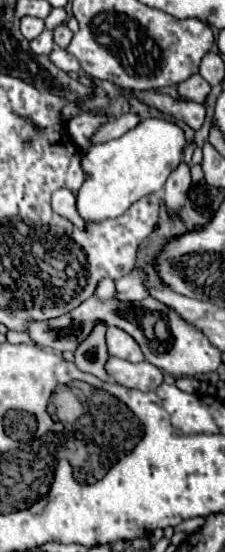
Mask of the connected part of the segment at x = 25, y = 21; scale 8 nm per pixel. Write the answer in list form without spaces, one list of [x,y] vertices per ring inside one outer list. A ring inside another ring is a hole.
[[[24,16],[20,22],[20,30],[22,30],[24,38],[28,38],[29,41],[36,38],[44,28],[44,21],[40,18]]]

